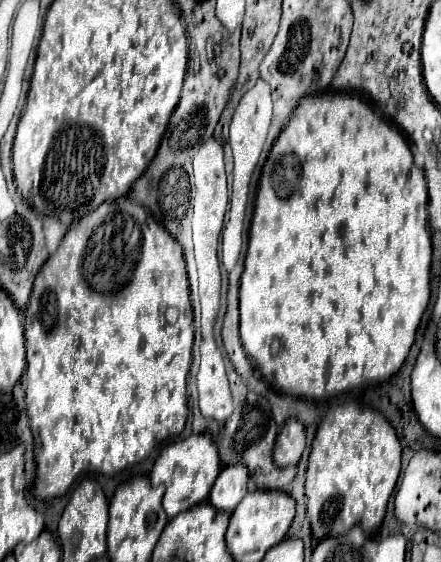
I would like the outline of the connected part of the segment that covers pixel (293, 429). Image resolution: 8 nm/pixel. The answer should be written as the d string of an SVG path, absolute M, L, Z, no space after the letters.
M289 419L275 441L273 461L277 467L297 465L305 451L305 427L297 419Z

